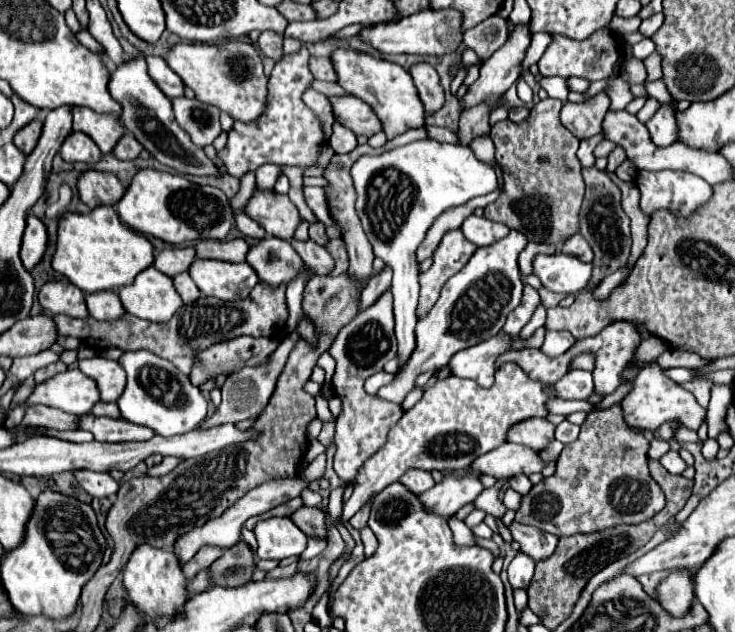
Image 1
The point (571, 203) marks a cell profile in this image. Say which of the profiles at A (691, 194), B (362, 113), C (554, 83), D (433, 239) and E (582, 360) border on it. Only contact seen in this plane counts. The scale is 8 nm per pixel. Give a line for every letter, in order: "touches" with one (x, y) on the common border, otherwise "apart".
A: apart
B: apart
C: touches (556, 98)
D: touches (492, 202)
E: apart

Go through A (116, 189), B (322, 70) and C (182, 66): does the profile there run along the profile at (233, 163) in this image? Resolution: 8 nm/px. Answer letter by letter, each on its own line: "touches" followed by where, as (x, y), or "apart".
A: apart
B: touches (309, 70)
C: touches (262, 107)

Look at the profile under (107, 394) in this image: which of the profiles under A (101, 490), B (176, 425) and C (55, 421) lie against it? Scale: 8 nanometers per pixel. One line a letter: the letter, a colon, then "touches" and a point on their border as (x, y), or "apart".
A: apart
B: touches (125, 377)
C: apart

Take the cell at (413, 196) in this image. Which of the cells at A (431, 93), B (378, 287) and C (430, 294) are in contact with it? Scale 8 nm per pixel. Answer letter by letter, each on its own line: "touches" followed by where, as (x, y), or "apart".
A: apart
B: touches (391, 274)
C: touches (419, 296)

